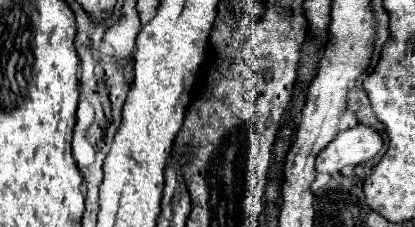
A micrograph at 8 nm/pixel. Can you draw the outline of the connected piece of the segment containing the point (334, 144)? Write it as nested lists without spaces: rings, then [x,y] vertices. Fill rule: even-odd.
[[[357,124],[355,128],[337,134],[337,138],[319,152],[315,170],[335,174],[343,166],[365,164],[381,150],[381,146],[383,140],[373,128]]]

